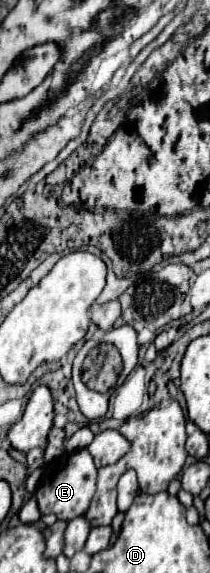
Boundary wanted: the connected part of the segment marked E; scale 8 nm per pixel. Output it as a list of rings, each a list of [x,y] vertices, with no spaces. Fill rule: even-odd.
[[[86,448],[70,452],[54,470],[50,470],[36,490],[36,500],[42,514],[56,514],[58,520],[74,520],[86,512],[96,492],[96,466]]]

